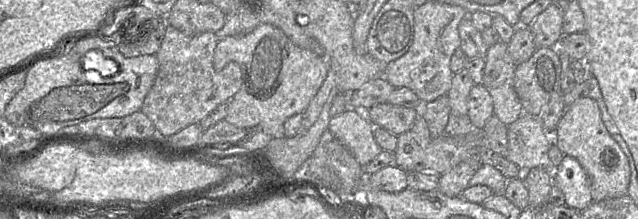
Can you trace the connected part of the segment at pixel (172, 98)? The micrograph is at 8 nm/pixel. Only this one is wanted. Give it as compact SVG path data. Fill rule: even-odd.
M167 25L166 34L156 53L159 70L141 111L153 122L157 134L167 138L191 124L199 124L222 103L227 103L241 88L240 65L229 62L221 71L213 67L218 35L204 32L187 35Z

